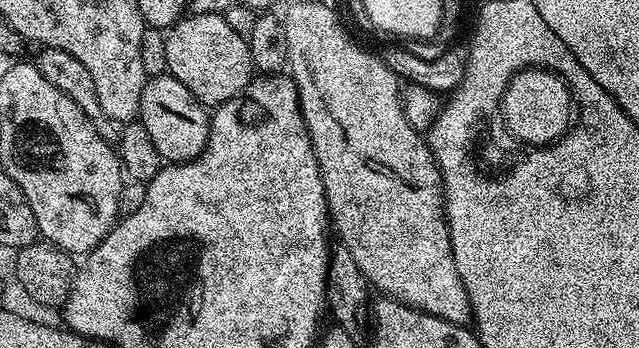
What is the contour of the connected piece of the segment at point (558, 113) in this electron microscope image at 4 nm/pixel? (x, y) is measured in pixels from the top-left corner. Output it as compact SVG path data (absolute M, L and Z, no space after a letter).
M518 65L518 69L506 77L506 85L502 87L510 87L508 97L496 97L492 105L502 123L502 133L518 133L522 139L544 141L554 137L560 129L566 129L566 101L570 101L570 97L572 101L578 101L578 93L574 93L570 77L558 75L554 71L554 65Z

